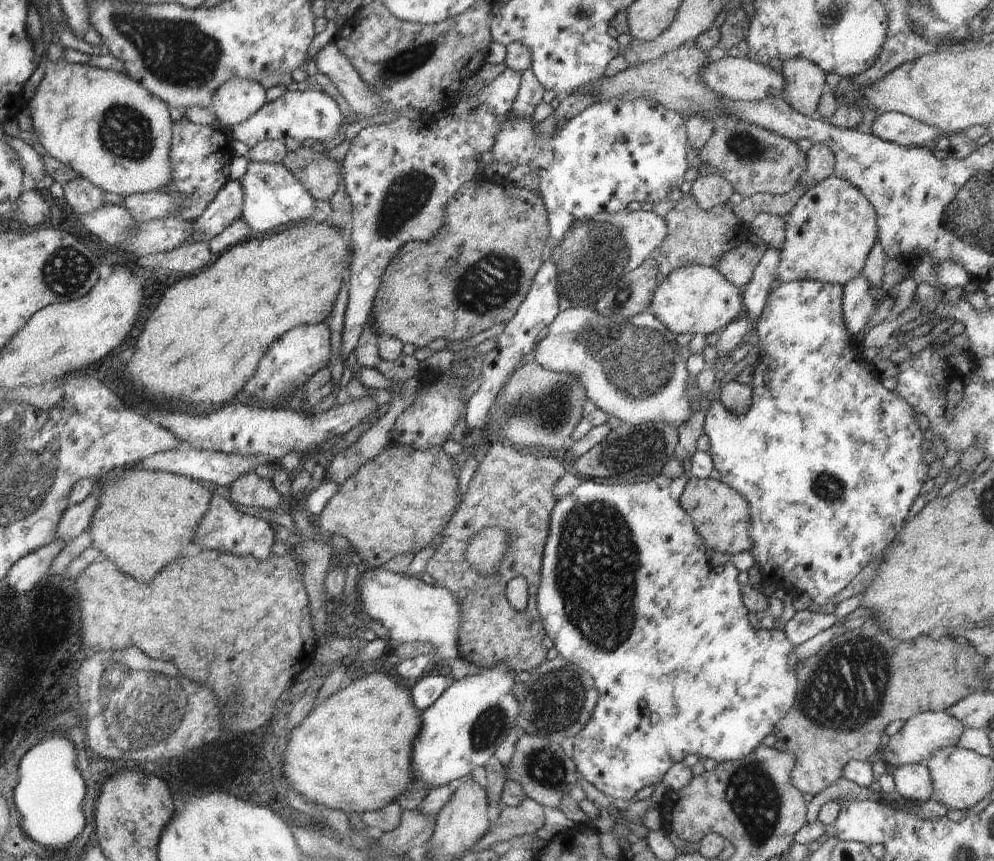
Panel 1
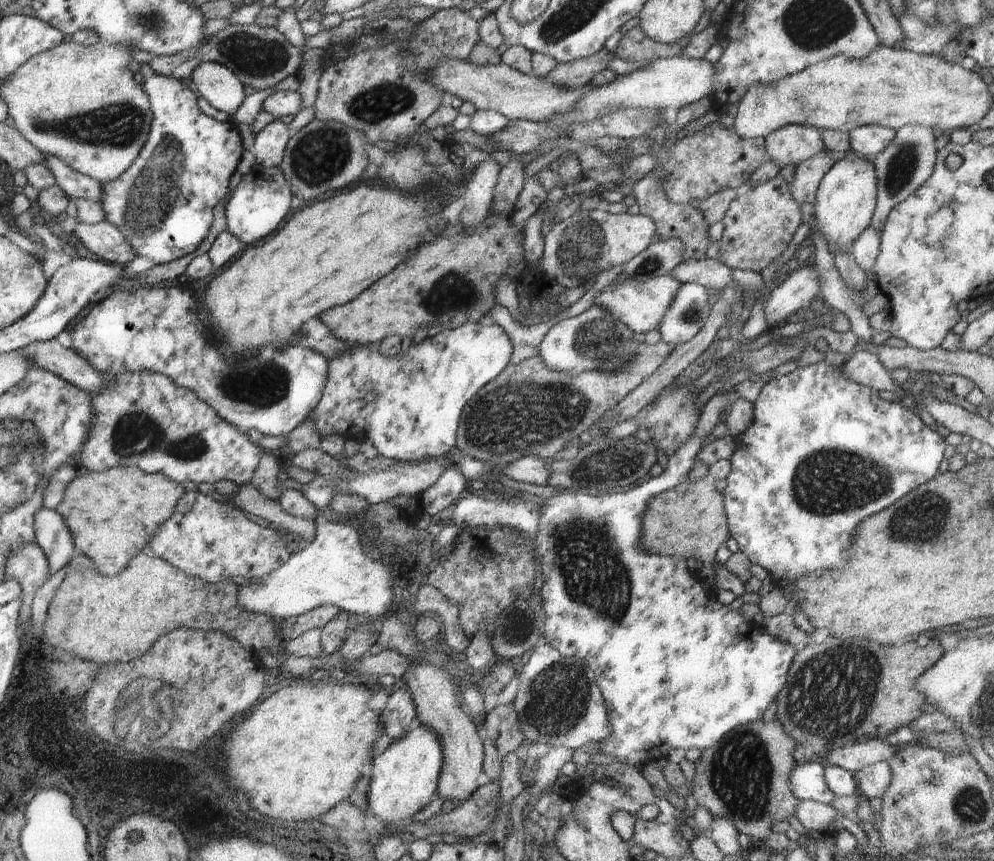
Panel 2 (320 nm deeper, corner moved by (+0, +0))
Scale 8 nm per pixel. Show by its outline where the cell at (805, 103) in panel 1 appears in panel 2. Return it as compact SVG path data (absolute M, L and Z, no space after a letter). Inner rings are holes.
M802 124L784 126L765 139L767 159L774 160L780 169L784 166L797 166L804 160L824 151L820 129Z

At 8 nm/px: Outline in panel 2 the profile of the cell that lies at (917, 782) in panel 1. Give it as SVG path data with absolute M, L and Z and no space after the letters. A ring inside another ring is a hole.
M878 762L854 773L858 782L858 793L869 801L888 790L892 782L892 770L887 762Z

